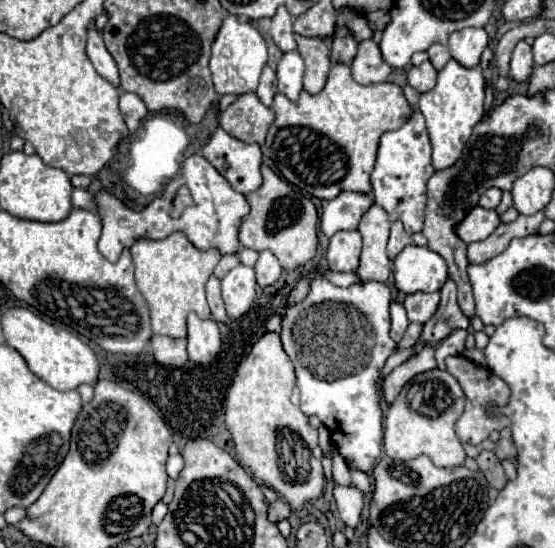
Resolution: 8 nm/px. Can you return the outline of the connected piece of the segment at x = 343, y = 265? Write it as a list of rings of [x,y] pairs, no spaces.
[[[336,232],[330,238],[328,246],[328,266],[334,272],[354,272],[358,268],[358,258],[362,250],[362,236],[360,232]]]

